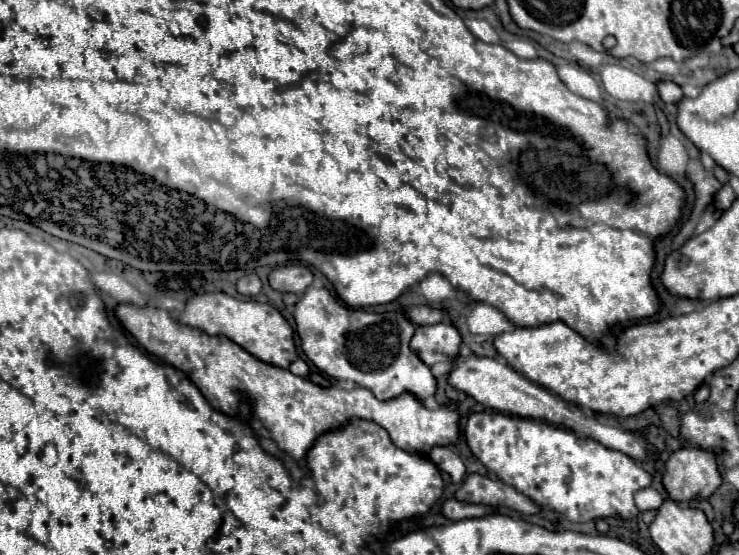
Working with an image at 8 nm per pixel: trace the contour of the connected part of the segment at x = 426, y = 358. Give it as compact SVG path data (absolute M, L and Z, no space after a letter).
M440 321L434 325L422 325L416 327L410 349L426 363L434 365L440 361L450 363L458 355L462 339L458 329L450 321Z

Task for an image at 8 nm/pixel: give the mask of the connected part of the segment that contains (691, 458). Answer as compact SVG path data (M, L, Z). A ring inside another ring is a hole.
M682 447L670 455L662 481L674 501L708 499L722 483L718 453L702 447Z

